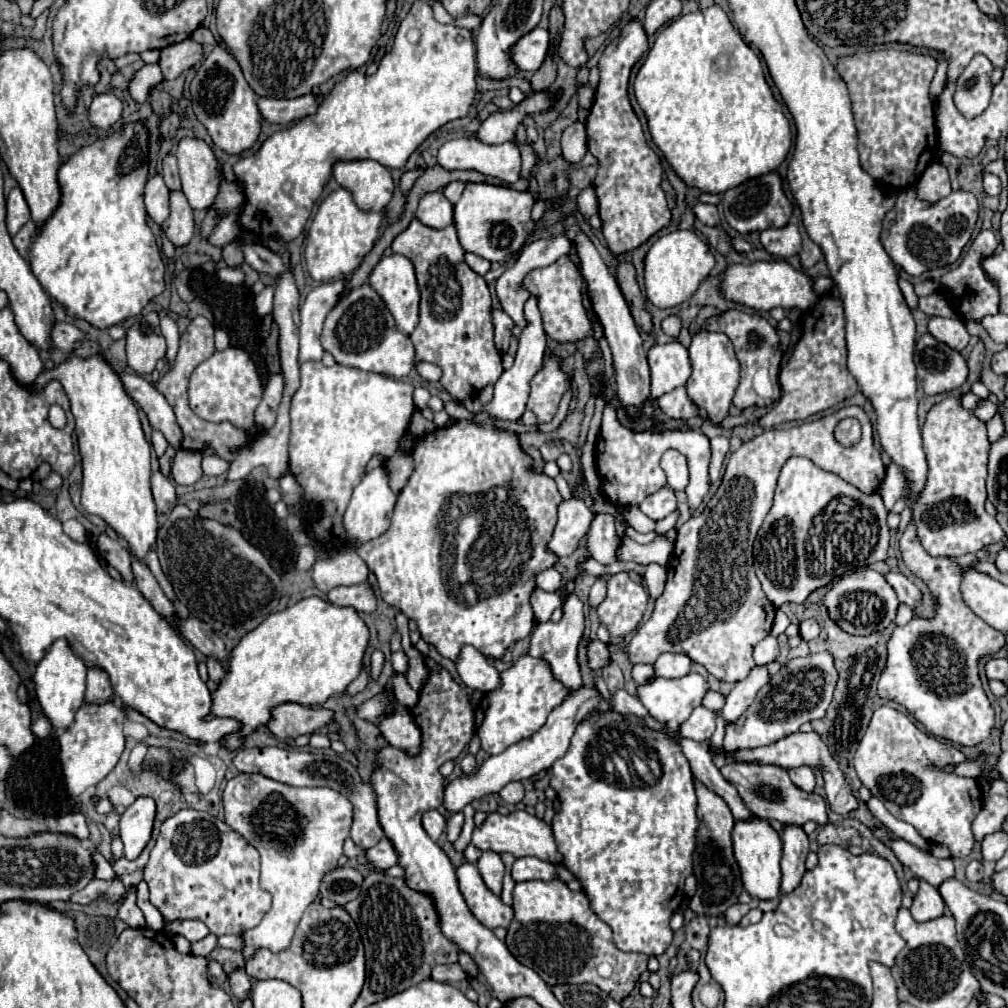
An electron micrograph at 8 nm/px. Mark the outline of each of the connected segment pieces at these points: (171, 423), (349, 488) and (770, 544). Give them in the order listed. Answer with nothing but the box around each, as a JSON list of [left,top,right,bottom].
[[121,374,183,446],[289,360,415,550],[753,456,889,608]]

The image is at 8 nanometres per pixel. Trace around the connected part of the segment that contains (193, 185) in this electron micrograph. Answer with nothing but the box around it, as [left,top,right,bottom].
[175,138,221,208]

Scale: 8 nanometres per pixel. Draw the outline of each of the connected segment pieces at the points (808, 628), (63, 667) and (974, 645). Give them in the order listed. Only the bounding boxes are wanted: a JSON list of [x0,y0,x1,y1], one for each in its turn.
[[799,618,819,642],[33,640,87,730],[877,522,1005,746]]

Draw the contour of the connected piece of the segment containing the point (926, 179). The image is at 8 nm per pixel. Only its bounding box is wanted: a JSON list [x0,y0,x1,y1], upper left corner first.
[917,162,951,200]

